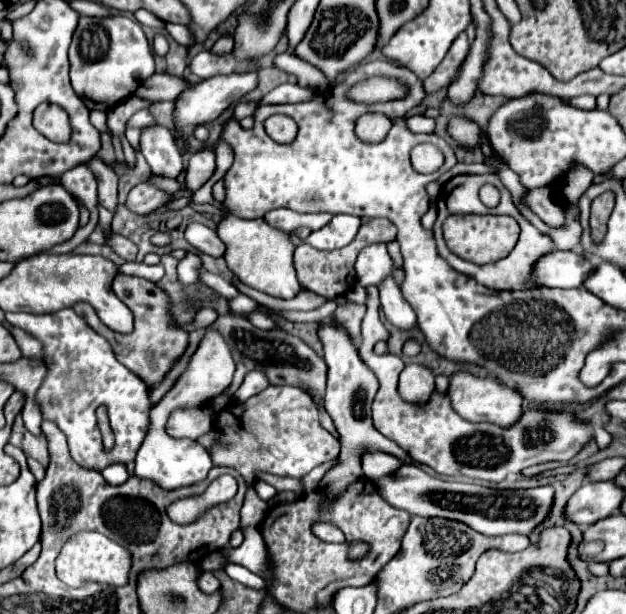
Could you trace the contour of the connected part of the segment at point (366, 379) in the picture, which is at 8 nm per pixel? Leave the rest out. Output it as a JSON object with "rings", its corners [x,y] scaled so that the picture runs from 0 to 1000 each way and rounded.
{"rings":[[[514,531],[511,534],[511,554],[518,560],[518,586],[524,593],[524,632],[518,645],[518,664],[527,674],[537,704],[543,707],[543,726],[546,736],[540,743],[540,756],[527,762],[518,779],[511,782],[511,831],[521,834],[527,821],[543,808],[556,788],[569,785],[578,779],[578,759],[575,759],[575,739],[588,733],[613,733],[620,739],[629,739],[642,752],[658,752],[655,743],[626,717],[617,710],[604,707],[604,700],[594,697],[594,681],[591,681],[591,658],[601,642],[601,612],[585,599],[585,593],[575,586],[559,547],[537,534],[537,531]]]}

